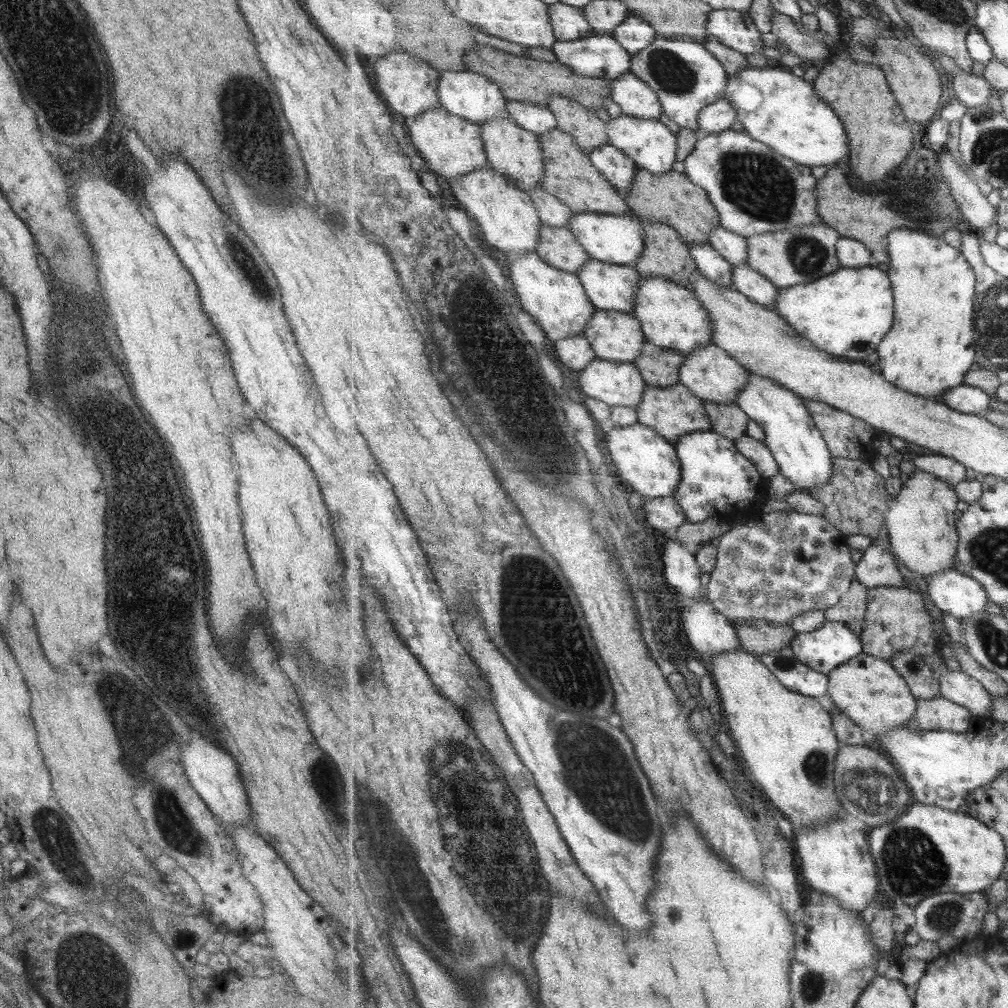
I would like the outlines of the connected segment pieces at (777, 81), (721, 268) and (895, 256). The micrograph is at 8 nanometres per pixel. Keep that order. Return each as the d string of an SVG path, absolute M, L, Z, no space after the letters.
M749 65L729 76L724 98L735 106L743 130L799 164L808 167L827 164L826 167L830 168L831 164L849 154L847 134L839 116L818 95L813 84L791 71Z
M710 242L689 245L689 247L691 257L698 264L699 272L703 273L709 280L715 281L719 286L734 288L734 265L721 256Z
M901 227L891 232L889 239L891 260L888 272L894 288L895 322L877 350L879 359L876 368L895 386L928 399L940 400L945 392L961 386L969 370L977 366L975 314L993 313L980 307L985 294L976 292L978 277L974 265L944 238Z

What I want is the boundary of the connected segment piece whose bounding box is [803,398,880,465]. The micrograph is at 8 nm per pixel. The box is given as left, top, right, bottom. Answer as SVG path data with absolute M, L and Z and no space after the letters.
M805 398L803 400L819 430L823 433L833 457L861 460L861 462L872 464L872 461L879 455L875 448L875 439L880 434L878 429L859 417L851 416L849 412L843 412L842 409L827 404L826 401Z

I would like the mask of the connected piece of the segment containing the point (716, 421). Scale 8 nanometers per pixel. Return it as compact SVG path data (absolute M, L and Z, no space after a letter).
M704 401L713 430L731 440L740 439L747 432L750 416L735 403L716 403Z

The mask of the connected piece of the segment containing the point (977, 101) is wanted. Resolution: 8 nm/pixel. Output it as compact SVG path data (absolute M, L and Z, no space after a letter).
M953 71L952 90L967 109L987 106L992 86L980 75Z

